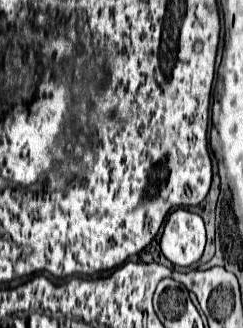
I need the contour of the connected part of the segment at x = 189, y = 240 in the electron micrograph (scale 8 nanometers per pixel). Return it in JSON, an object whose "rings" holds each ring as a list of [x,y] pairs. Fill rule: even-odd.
{"rings":[[[177,208],[167,216],[161,236],[163,256],[177,266],[195,264],[205,248],[205,224],[199,214]]]}

